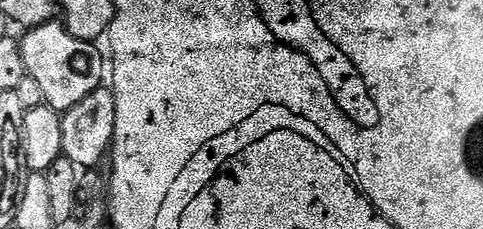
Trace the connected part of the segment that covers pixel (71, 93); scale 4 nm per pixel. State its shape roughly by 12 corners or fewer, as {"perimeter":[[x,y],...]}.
{"perimeter":[[63,22],[25,30],[27,75],[65,113],[98,90],[106,59]]}

